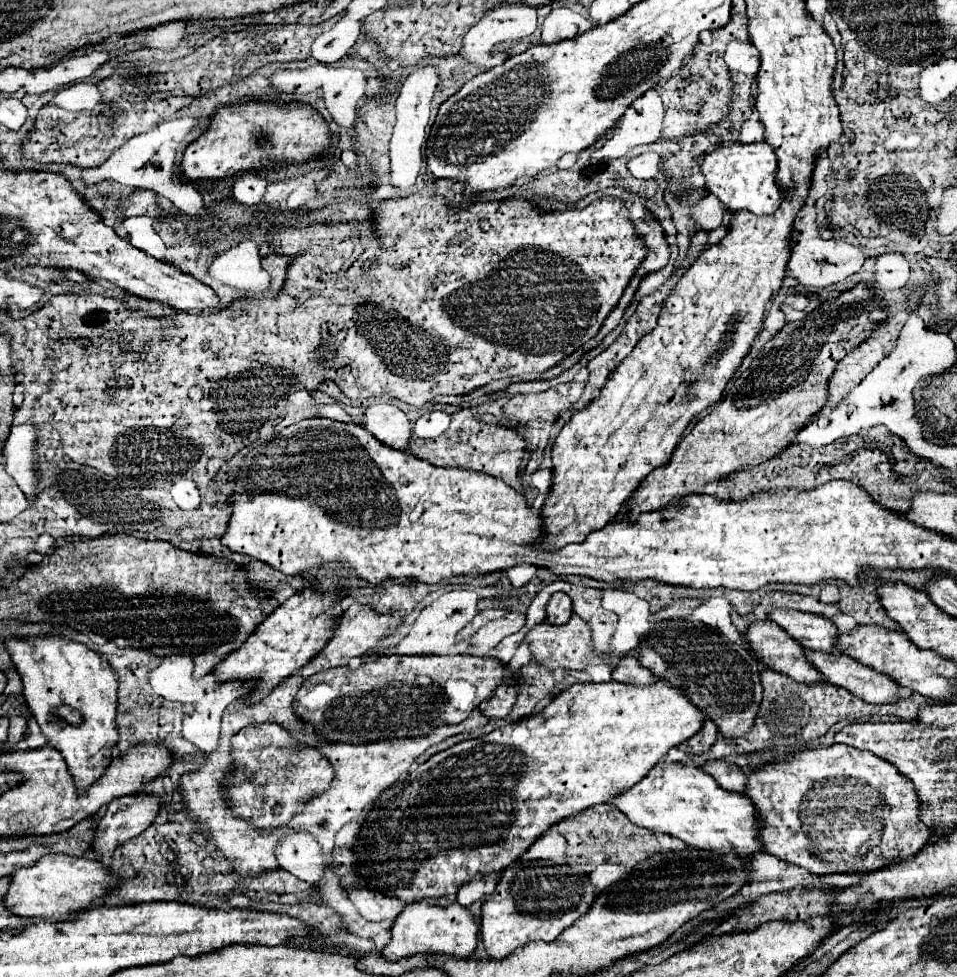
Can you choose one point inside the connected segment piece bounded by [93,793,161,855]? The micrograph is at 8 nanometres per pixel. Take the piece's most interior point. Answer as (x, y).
(127, 817)

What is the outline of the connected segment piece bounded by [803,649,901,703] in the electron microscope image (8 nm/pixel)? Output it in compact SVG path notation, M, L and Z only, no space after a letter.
M803 649L803 653L827 683L851 691L865 703L893 703L899 699L901 687L897 683L891 683L891 679L879 675L877 671L871 671L871 667L855 663L847 655L811 649Z

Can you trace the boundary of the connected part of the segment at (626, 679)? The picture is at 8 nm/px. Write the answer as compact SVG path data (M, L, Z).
M621 657L619 663L615 665L611 677L619 683L633 683L633 685L649 685L649 683L659 681L643 665L639 665L635 657Z

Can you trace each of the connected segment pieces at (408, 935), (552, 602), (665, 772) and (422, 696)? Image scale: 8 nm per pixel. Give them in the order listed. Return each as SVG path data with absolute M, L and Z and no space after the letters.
M423 899L409 903L403 913L395 919L391 927L391 941L381 951L383 957L389 961L397 961L411 955L451 955L457 959L467 959L473 955L477 947L477 933L479 927L475 917L459 907L459 903L449 899Z
M555 593L547 603L545 621L551 625L563 625L571 619L571 599L565 593Z
M669 763L667 767L653 767L649 775L613 797L611 805L623 811L635 825L661 831L685 841L691 847L705 851L737 851L741 855L753 855L763 851L757 841L759 819L753 803L741 793L723 791L711 775L703 773L695 765Z
M391 655L379 657L373 663L363 663L357 671L349 667L335 667L309 677L297 697L295 713L307 721L315 733L325 735L331 741L349 743L371 743L393 737L419 737L431 733L439 725L455 725L469 717L483 701L491 699L495 687L507 683L507 679L517 679L513 671L495 659L471 657L471 655Z

